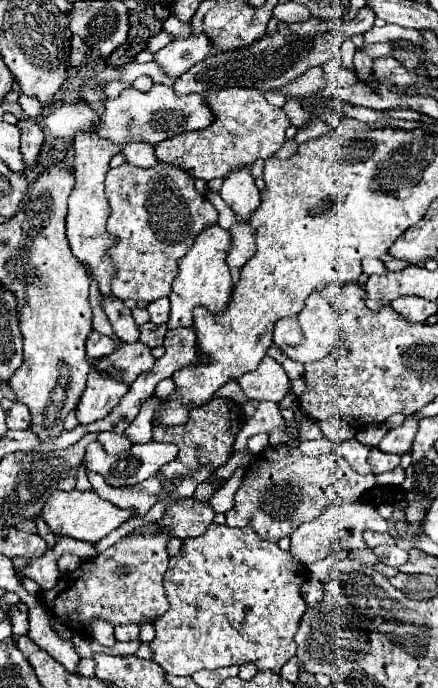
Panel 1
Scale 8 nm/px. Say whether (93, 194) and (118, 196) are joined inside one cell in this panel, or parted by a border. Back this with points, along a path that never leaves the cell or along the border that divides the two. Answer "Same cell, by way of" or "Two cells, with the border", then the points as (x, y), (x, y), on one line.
Two cells, with the border (110, 169), (104, 181), (104, 191), (110, 206), (109, 219), (106, 221), (106, 231), (116, 242), (114, 246), (107, 250)

